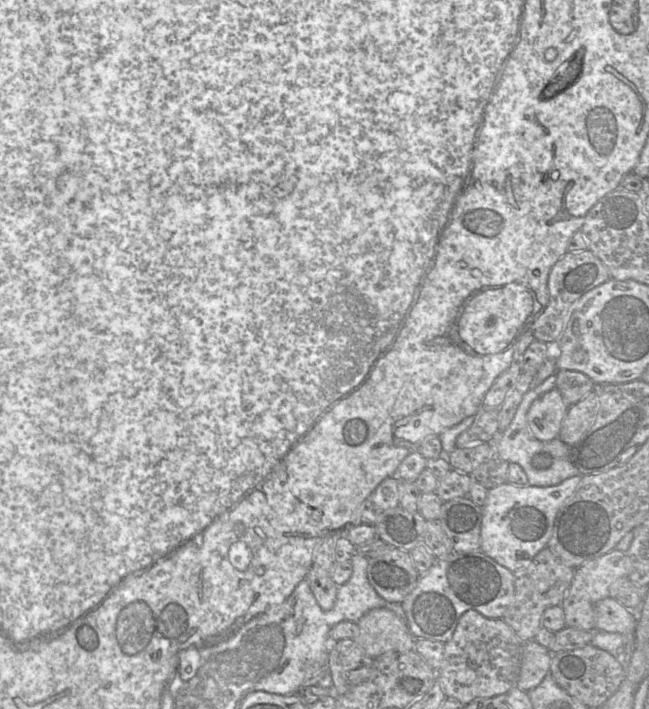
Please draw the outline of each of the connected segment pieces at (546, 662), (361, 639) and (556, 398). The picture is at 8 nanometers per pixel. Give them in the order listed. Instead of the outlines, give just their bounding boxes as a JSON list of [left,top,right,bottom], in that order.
[[515,640,552,691],[356,608,414,657],[527,388,568,441]]

